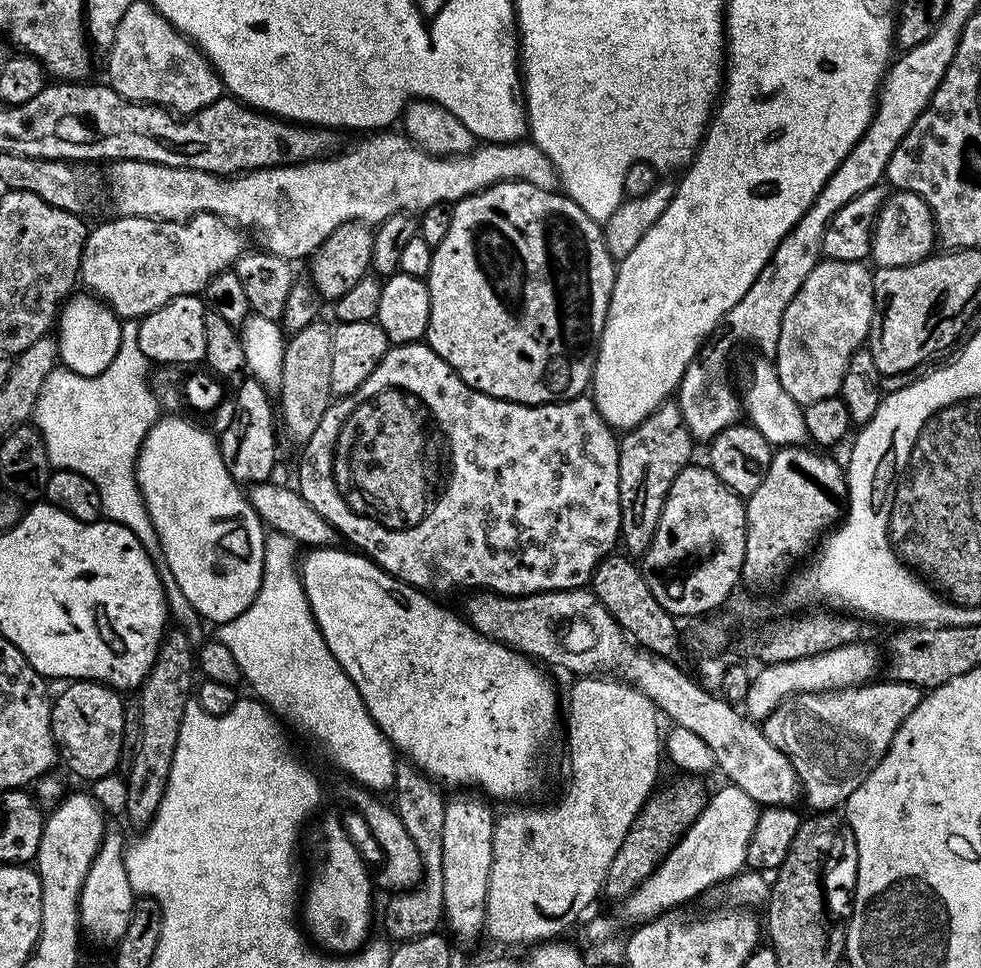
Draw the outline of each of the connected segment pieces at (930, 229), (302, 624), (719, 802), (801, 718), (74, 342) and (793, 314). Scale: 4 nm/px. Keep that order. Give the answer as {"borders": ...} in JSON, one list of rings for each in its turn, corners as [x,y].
{"borders":[[[[893,191],[884,201],[875,225],[872,229],[871,263],[876,268],[897,268],[922,262],[933,255],[937,247],[936,220],[930,206],[918,194],[913,192]]],[[[269,531],[264,537],[264,569],[262,570],[262,586],[258,590],[258,594],[254,598],[254,602],[250,602],[250,606],[246,606],[246,610],[242,610],[242,614],[238,614],[238,618],[227,620],[225,624],[219,625],[215,629],[214,639],[222,642],[222,646],[230,649],[230,654],[234,654],[234,662],[238,662],[241,677],[245,681],[252,683],[252,692],[260,700],[265,700],[270,707],[276,712],[281,712],[284,716],[296,720],[296,724],[308,736],[313,736],[318,743],[324,747],[324,752],[345,772],[348,776],[353,776],[357,785],[363,786],[377,794],[384,794],[384,791],[391,789],[396,783],[396,765],[398,763],[397,753],[394,751],[392,741],[380,733],[380,727],[374,722],[374,718],[370,718],[370,714],[366,710],[366,706],[362,702],[362,694],[358,694],[358,690],[354,686],[354,682],[346,674],[346,670],[342,670],[342,666],[338,662],[338,658],[334,658],[334,654],[330,654],[330,646],[326,646],[326,638],[322,638],[322,630],[316,625],[314,614],[310,610],[310,602],[306,598],[306,590],[304,583],[300,580],[300,569],[298,567],[298,556],[296,560],[296,551],[298,545],[286,534],[281,532]]],[[[725,783],[721,792],[711,793],[702,814],[690,825],[656,871],[642,881],[622,902],[624,916],[635,922],[647,922],[661,917],[670,908],[684,904],[703,894],[715,884],[731,881],[746,865],[746,846],[760,817],[760,808],[746,790]]],[[[869,682],[861,684],[858,688],[844,688],[841,692],[803,692],[784,700],[762,721],[766,738],[782,750],[790,758],[794,770],[800,779],[803,799],[808,799],[808,804],[817,813],[824,814],[827,808],[839,809],[848,801],[850,794],[862,786],[862,782],[882,762],[890,742],[894,742],[894,734],[910,718],[910,714],[920,704],[922,699],[921,689],[913,684],[887,682],[876,684]]],[[[73,294],[64,301],[58,317],[58,360],[74,374],[97,376],[114,362],[122,338],[122,320],[103,300],[91,295]]],[[[821,259],[820,263],[814,266],[814,270],[806,274],[802,290],[798,290],[790,306],[786,306],[786,314],[782,314],[782,330],[778,334],[774,363],[783,389],[796,403],[806,405],[818,402],[818,398],[830,398],[839,393],[842,374],[846,374],[850,358],[860,348],[865,347],[868,332],[872,329],[876,309],[872,273],[873,269],[864,262]]]]}

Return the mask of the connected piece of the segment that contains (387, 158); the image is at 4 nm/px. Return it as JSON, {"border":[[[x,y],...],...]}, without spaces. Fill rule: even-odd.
{"border":[[[380,130],[369,136],[372,137],[349,152],[340,150],[330,156],[306,160],[303,164],[279,164],[273,168],[259,168],[231,176],[141,160],[118,160],[107,165],[106,192],[109,197],[112,195],[116,199],[115,211],[121,216],[188,220],[200,212],[212,212],[241,230],[257,232],[264,243],[261,245],[267,251],[290,262],[297,262],[303,256],[311,257],[327,236],[343,223],[363,221],[366,225],[375,226],[390,218],[390,214],[403,211],[419,213],[438,202],[453,205],[457,200],[465,200],[475,192],[501,182],[526,182],[547,192],[553,191],[558,184],[556,167],[550,158],[546,158],[544,151],[528,138],[505,144],[484,142],[473,148],[467,156],[431,156],[419,144],[413,144],[407,136],[396,130]]]}

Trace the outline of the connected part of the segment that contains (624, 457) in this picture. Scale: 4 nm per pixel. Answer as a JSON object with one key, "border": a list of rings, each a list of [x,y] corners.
{"border":[[[669,398],[655,408],[638,426],[627,429],[619,437],[620,457],[618,458],[618,490],[620,491],[620,540],[627,551],[642,554],[650,546],[654,538],[654,530],[658,530],[658,518],[662,518],[662,506],[670,494],[670,486],[674,478],[687,468],[693,459],[694,441],[686,422],[682,418],[682,410],[675,399]]]}

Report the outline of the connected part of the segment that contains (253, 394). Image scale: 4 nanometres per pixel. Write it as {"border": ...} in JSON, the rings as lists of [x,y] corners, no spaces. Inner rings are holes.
{"border":[[[251,378],[244,379],[239,381],[240,389],[231,401],[234,406],[234,418],[231,419],[230,426],[219,433],[218,443],[222,462],[226,462],[226,470],[230,470],[237,484],[251,486],[268,482],[270,472],[278,461],[278,454],[276,454],[278,412],[274,407],[273,397],[263,385]]]}

